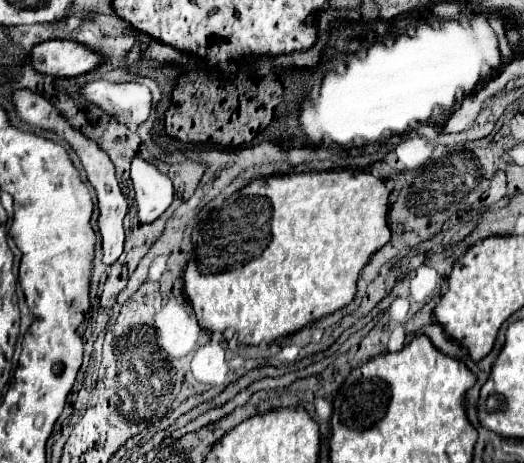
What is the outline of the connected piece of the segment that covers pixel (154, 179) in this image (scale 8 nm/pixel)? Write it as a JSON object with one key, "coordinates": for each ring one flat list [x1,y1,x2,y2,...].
{"coordinates":[[133,157,131,161,131,179,137,197,139,221,155,221,173,201,173,183,157,169,157,165,141,157]]}

